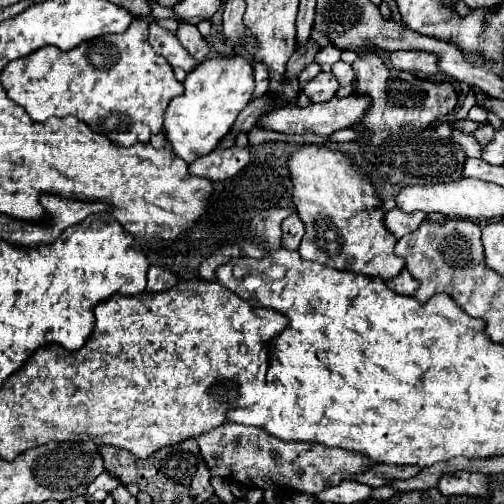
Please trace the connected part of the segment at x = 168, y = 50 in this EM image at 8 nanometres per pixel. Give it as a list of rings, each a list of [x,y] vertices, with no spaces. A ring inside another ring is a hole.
[[[156,22],[148,24],[150,28],[150,46],[154,48],[154,52],[158,52],[160,56],[164,56],[172,66],[180,66],[182,70],[190,72],[198,62],[182,48],[182,44],[178,42],[178,38],[174,36],[174,32],[160,28]]]

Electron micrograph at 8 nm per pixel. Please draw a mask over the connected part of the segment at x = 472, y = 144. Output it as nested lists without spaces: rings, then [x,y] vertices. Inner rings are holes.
[[[452,130],[452,138],[458,146],[462,146],[462,150],[466,152],[466,156],[472,156],[472,158],[478,158],[480,152],[482,152],[482,146],[478,144],[478,140],[474,138],[474,134],[470,132],[464,132],[464,130]]]

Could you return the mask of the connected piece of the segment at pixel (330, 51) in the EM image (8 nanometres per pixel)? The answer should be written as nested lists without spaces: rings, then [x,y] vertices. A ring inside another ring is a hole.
[[[326,46],[326,48],[322,48],[320,52],[318,52],[318,56],[314,58],[314,62],[316,64],[334,64],[334,62],[338,62],[340,60],[340,50],[338,48],[334,48],[334,46]]]

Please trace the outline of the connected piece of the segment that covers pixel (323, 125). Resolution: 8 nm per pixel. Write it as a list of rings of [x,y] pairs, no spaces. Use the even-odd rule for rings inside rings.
[[[346,96],[346,98],[332,98],[328,102],[320,104],[310,104],[310,106],[278,106],[276,110],[270,110],[262,120],[256,124],[262,130],[268,132],[280,132],[280,134],[290,134],[290,136],[304,136],[304,134],[316,134],[316,136],[330,136],[332,132],[338,132],[342,128],[352,126],[358,122],[368,108],[370,100],[366,96]]]

